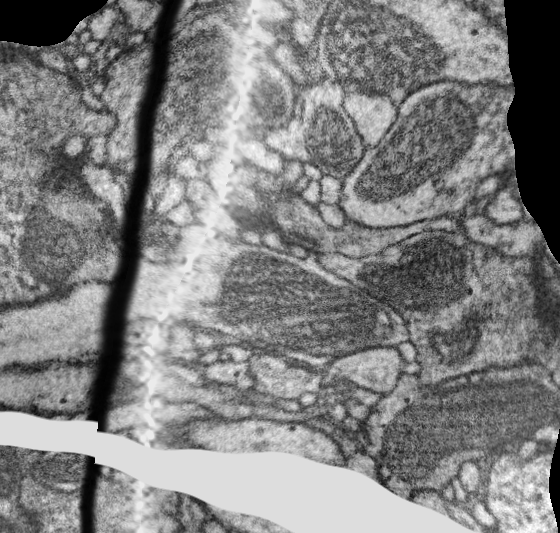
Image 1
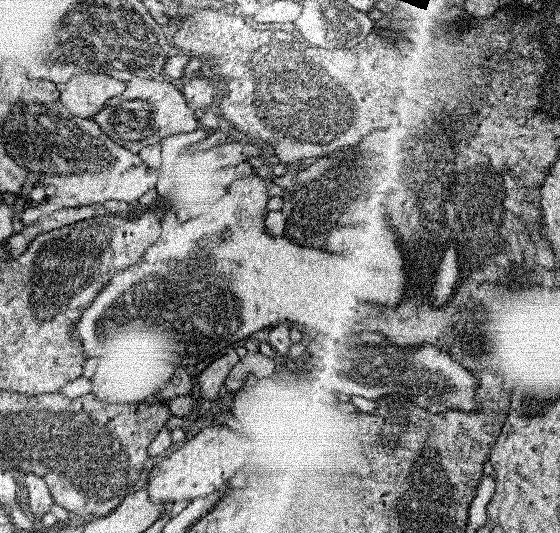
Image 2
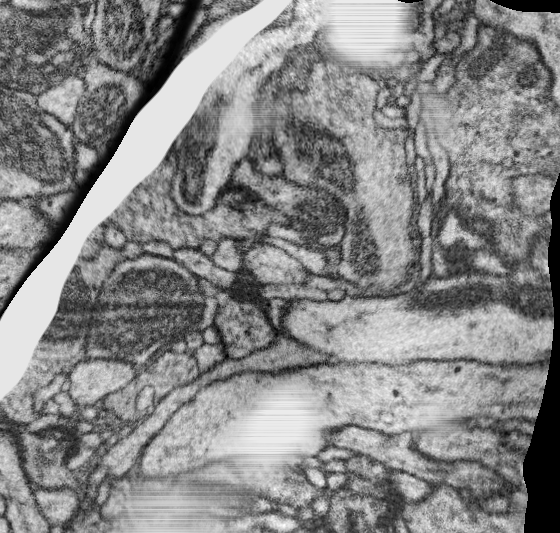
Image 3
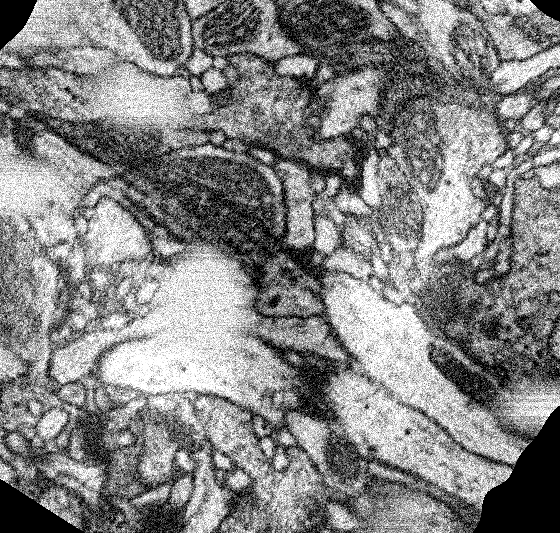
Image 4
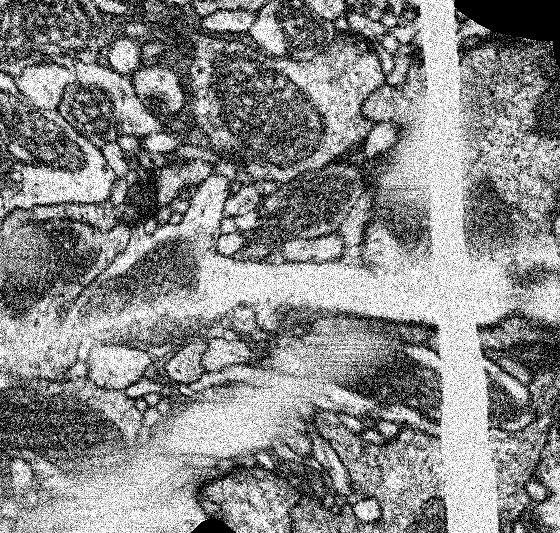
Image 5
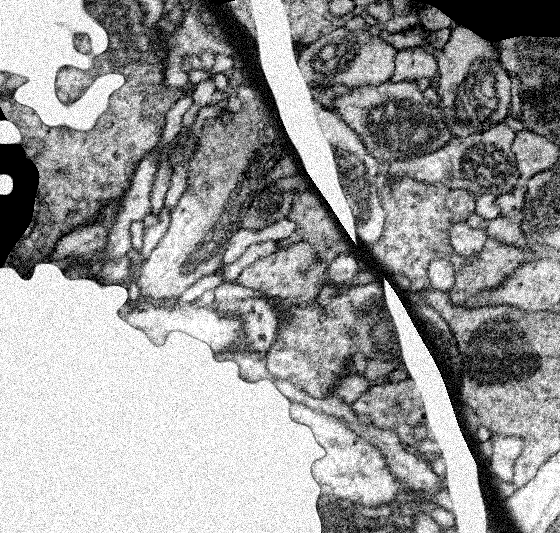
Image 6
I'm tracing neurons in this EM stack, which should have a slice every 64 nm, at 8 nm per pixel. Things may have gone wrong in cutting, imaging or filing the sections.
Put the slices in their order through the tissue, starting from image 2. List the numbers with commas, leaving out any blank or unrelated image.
2, 5, 1, 4, 3, 6

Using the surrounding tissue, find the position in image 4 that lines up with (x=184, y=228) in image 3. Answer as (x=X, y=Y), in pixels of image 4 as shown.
(x=297, y=149)

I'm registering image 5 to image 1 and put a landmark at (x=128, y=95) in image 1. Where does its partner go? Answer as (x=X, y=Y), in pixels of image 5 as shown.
(x=356, y=82)

